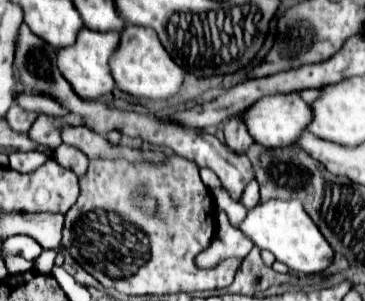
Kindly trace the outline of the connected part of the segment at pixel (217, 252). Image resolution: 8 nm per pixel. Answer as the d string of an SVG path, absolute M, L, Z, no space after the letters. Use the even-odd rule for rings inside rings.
M218 212L216 222L218 222L218 230L216 230L214 240L210 242L210 246L206 250L202 250L196 256L198 268L214 268L222 260L228 260L228 258L242 260L252 250L250 240L244 238L242 232L238 232L238 228L234 228L228 222L228 216L224 212Z

